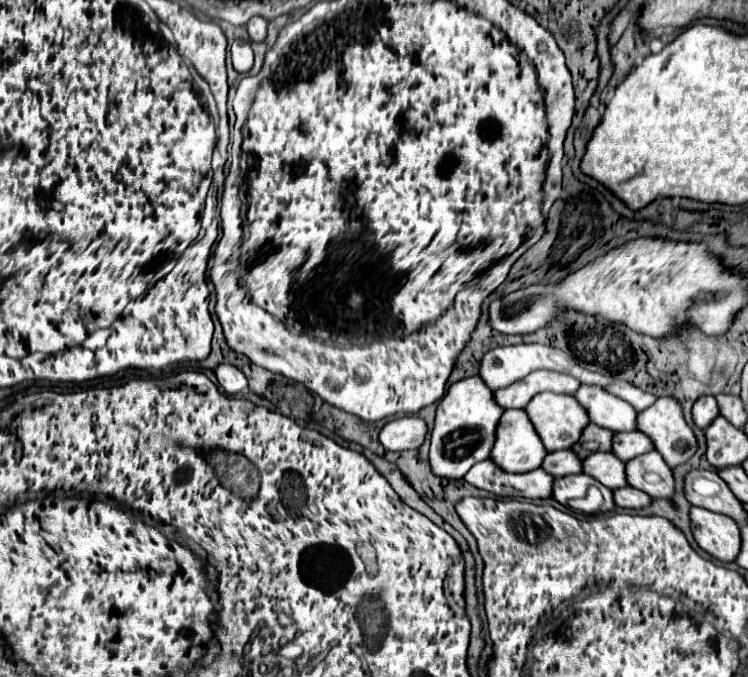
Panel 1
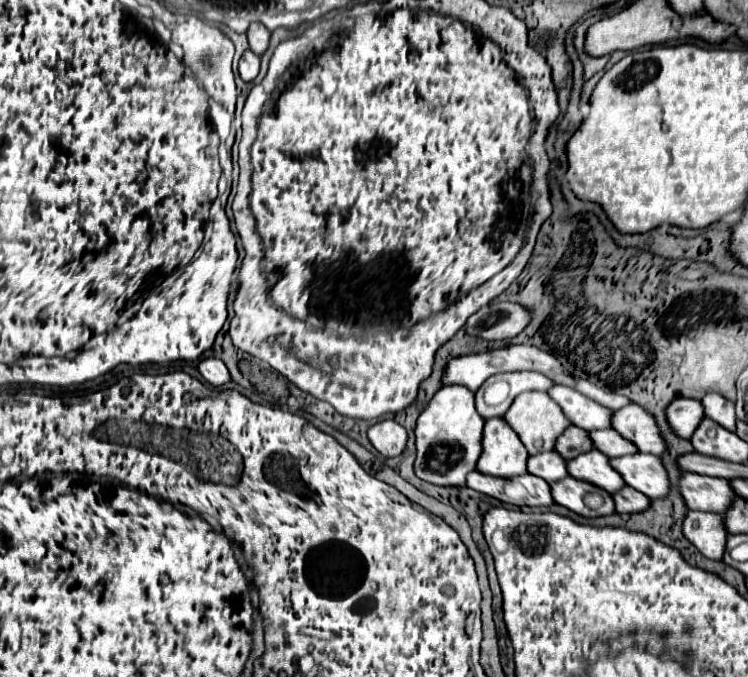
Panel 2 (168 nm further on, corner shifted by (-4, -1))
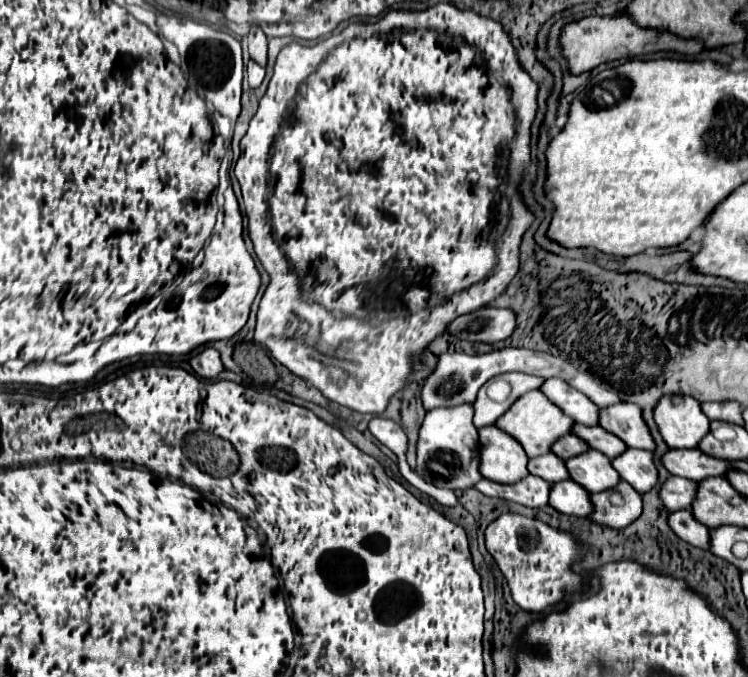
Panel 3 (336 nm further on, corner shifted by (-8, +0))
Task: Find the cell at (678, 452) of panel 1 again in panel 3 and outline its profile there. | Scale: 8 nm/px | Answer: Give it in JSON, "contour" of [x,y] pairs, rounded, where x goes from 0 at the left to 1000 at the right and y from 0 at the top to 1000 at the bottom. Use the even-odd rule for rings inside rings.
{"contour":[[[828,592],[814,601],[806,601],[801,607],[801,628],[814,640],[825,643],[828,648],[833,648],[838,660],[865,663],[865,666],[876,663],[868,631],[862,628],[857,607],[854,601],[849,601],[849,595]]]}

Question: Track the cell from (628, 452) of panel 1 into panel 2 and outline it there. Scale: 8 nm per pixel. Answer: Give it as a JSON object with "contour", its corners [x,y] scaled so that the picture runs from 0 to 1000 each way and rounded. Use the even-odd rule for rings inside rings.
{"contour":[[[820,632],[795,635],[795,638],[790,638],[787,644],[790,644],[795,662],[803,665],[811,677],[828,677],[828,674],[838,674],[838,671],[854,668],[852,659],[849,659],[844,650],[833,647],[833,644],[830,644],[825,635],[820,635]]]}

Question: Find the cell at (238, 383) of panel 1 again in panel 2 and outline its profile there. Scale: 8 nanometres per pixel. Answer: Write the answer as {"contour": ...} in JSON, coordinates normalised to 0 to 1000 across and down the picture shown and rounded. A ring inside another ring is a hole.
{"contour":[[[277,529],[277,532],[271,532],[271,535],[266,538],[266,549],[269,549],[269,555],[271,555],[279,567],[285,567],[285,570],[298,570],[298,567],[309,564],[309,552],[306,552],[303,541],[301,541],[295,532],[290,532],[290,529]]]}

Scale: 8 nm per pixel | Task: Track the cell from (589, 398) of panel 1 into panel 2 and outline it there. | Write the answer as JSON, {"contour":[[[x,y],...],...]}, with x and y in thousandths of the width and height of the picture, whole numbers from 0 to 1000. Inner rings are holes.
{"contour":[[[742,570],[742,573],[737,573],[734,582],[753,603],[755,614],[761,614],[763,626],[782,632],[787,638],[801,635],[801,632],[817,632],[820,606],[779,585],[769,573]]]}

